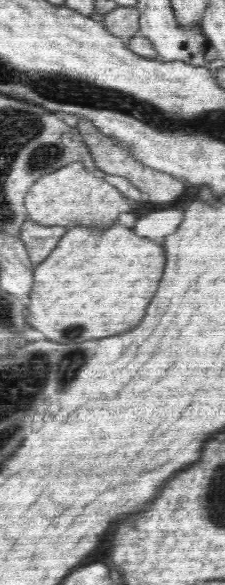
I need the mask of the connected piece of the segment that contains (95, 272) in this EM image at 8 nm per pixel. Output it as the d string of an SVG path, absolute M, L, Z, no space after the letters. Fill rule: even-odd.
M119 221L107 229L73 227L33 271L25 321L57 343L81 343L129 331L141 323L161 281L165 253L155 241L137 237Z

